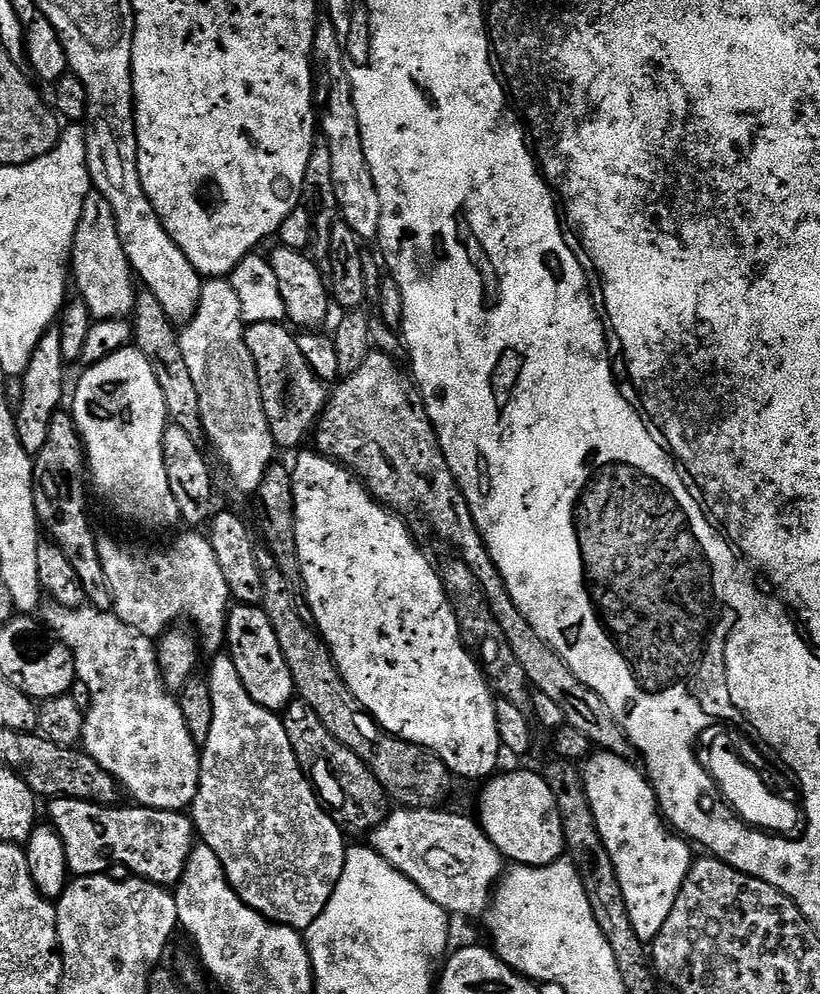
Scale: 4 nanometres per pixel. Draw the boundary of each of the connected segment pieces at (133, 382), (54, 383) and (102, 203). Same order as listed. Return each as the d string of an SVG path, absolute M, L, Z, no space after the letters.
M135 346L118 350L102 362L85 367L80 381L76 384L76 393L71 393L70 411L80 437L84 440L86 468L90 480L96 483L96 492L121 516L140 528L172 528L181 523L178 502L174 502L174 493L166 479L166 462L162 458L162 434L168 427L168 411L162 398L162 386L154 378L150 362Z
M53 326L38 342L30 358L30 366L26 366L23 374L25 385L16 412L16 429L18 439L22 441L22 450L35 454L42 450L42 446L46 446L46 434L50 434L50 418L54 418L54 414L61 411L63 404L60 403L63 400L65 403L66 400L64 368L66 368L66 361L62 358L60 330L59 327Z
M99 190L89 192L82 206L82 218L72 239L70 276L75 291L76 288L80 291L77 292L79 299L86 302L93 320L131 317L136 305L138 280L126 258L126 250L122 250L114 210L110 210L110 202L106 202L104 193Z

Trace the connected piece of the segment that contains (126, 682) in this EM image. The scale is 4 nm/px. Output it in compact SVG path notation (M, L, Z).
M49 603L43 609L44 620L50 627L56 631L55 639L59 643L64 644L74 654L74 662L76 663L76 679L79 683L92 689L92 703L88 705L84 713L84 739L82 748L90 758L97 763L98 767L113 777L116 783L126 793L129 792L133 796L135 803L141 808L157 808L163 812L179 812L187 809L191 805L196 791L200 785L200 754L201 749L194 742L194 738L190 738L190 730L186 730L186 718L182 718L182 710L180 709L180 701L164 684L164 679L160 673L160 667L156 661L156 646L149 637L141 636L140 633L132 631L130 626L126 626L116 617L116 613L109 610L99 612L98 609L85 606L83 608L62 608L57 604Z

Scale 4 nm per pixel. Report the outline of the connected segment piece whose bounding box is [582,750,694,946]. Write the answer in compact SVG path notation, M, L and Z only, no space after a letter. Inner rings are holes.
M596 750L583 765L582 775L598 834L602 834L602 846L614 862L618 882L622 882L622 898L626 898L634 934L648 946L658 938L658 930L674 910L674 898L678 898L678 890L682 890L682 882L686 882L694 863L694 848L666 823L651 779L632 763L613 752Z

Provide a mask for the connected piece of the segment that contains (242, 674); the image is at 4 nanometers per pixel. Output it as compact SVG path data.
M236 604L228 613L226 652L238 669L238 678L246 686L246 694L266 710L280 714L296 696L294 678L290 678L290 666L282 658L282 646L278 646L278 634L270 626L264 609L255 604Z

